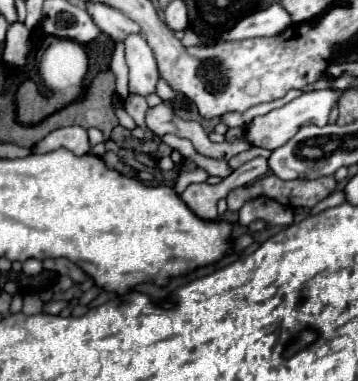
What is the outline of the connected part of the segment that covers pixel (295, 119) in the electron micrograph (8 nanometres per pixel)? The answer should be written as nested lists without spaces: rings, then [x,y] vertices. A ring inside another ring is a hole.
[[[320,89],[320,91],[308,91],[304,93],[302,97],[290,101],[288,105],[280,107],[280,109],[274,109],[270,111],[268,115],[262,115],[262,117],[256,117],[254,123],[248,127],[246,131],[246,139],[256,145],[256,147],[264,147],[264,149],[278,149],[282,147],[286,141],[290,141],[300,127],[304,125],[326,125],[328,123],[328,115],[334,107],[334,103],[340,99],[342,91],[340,89]]]

